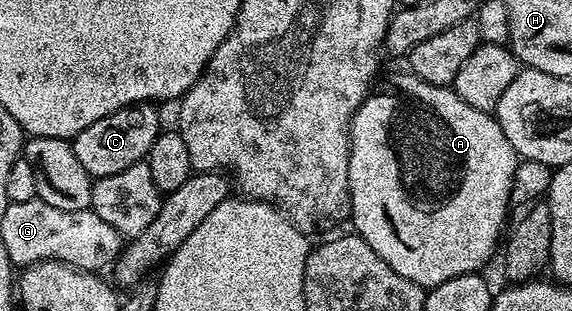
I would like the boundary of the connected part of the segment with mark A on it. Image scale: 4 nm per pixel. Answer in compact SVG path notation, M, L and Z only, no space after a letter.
M412 71L404 72L395 74L382 89L374 88L353 116L349 128L349 190L353 208L351 225L357 236L365 240L367 247L371 247L371 251L375 251L375 255L379 255L379 259L383 259L383 263L391 267L391 271L399 271L403 279L428 291L439 283L447 283L447 279L484 270L483 267L492 259L493 252L496 249L498 252L499 242L506 232L505 216L510 216L511 213L509 196L519 158L511 143L507 143L507 135L503 135L503 127L499 127L493 113L484 113L471 107L471 103L463 103L463 99L459 99L459 95L452 87L432 85L416 77Z

